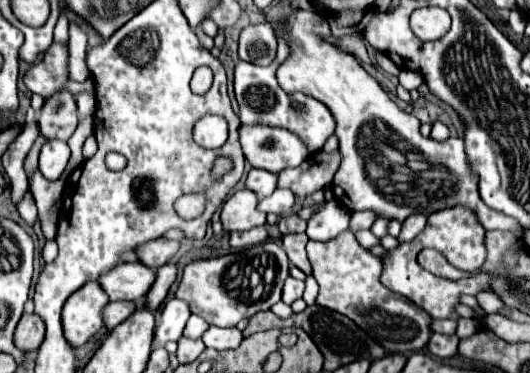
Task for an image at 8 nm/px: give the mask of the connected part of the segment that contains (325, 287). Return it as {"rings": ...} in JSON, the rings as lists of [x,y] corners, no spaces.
{"rings":[[[345,232],[329,242],[307,242],[307,254],[313,276],[319,284],[317,304],[351,318],[357,326],[371,332],[389,352],[423,350],[431,338],[431,316],[405,296],[399,296],[381,284],[383,262],[363,248],[355,234]]]}

